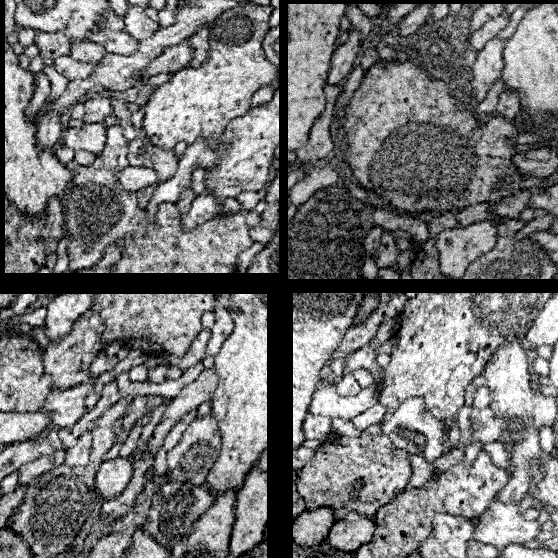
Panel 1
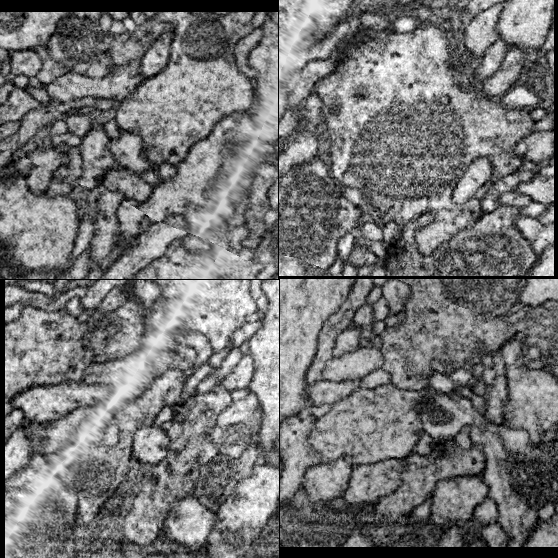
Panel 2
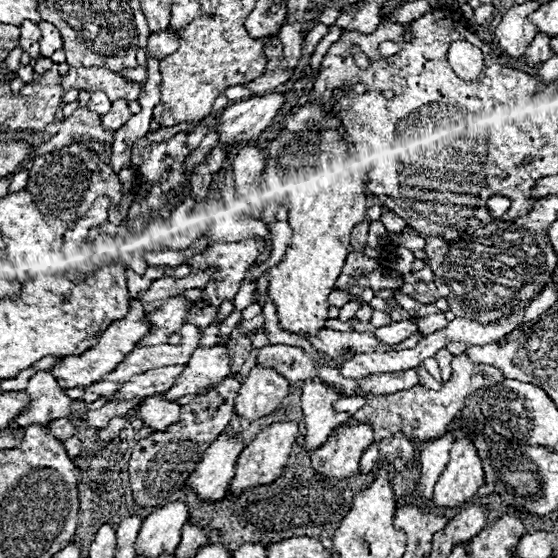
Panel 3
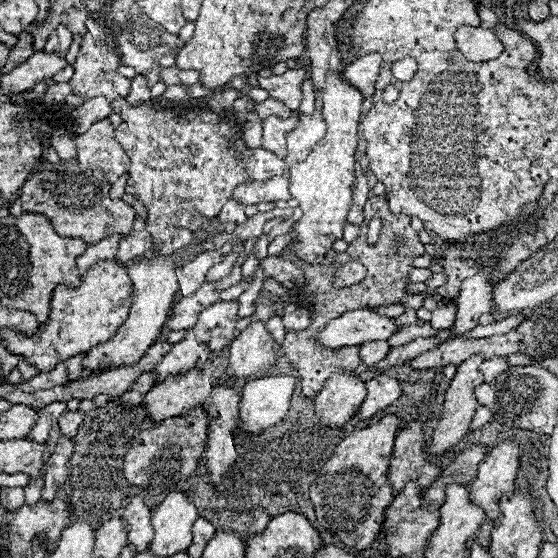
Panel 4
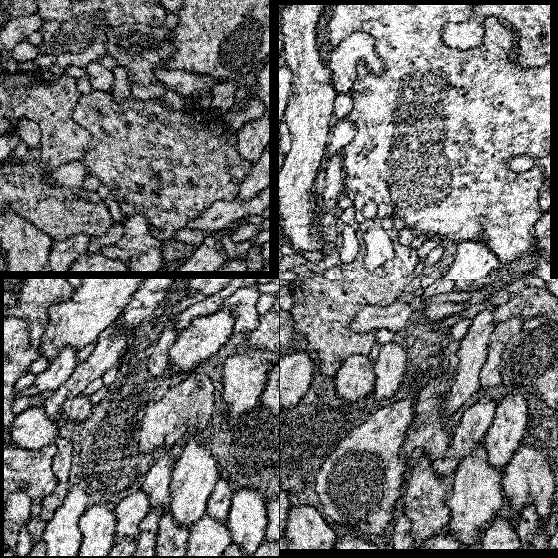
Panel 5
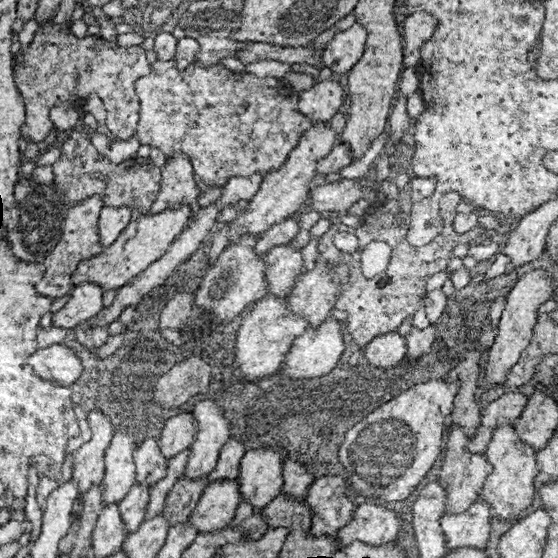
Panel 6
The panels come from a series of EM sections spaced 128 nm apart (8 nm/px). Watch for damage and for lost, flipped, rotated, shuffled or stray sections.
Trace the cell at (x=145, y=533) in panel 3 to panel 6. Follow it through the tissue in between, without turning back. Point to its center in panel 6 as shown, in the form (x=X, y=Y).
(x=213, y=431)

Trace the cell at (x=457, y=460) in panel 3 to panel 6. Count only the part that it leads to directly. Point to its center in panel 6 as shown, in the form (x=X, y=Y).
(x=519, y=318)

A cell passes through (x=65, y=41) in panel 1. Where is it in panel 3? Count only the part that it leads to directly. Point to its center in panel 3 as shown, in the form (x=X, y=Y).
(x=31, y=36)

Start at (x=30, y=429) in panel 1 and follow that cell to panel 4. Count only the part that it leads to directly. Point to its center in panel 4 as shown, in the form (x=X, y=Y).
(x=155, y=284)

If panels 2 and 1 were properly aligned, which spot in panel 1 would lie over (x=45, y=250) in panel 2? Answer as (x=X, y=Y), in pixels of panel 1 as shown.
(x=42, y=224)

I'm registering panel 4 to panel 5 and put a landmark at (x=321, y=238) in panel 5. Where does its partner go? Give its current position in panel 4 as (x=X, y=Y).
(x=346, y=219)

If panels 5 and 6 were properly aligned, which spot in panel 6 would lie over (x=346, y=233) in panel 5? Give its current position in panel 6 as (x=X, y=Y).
(x=401, y=211)

